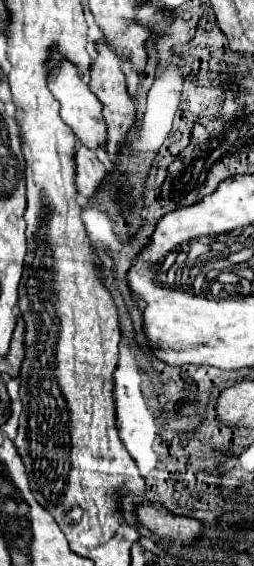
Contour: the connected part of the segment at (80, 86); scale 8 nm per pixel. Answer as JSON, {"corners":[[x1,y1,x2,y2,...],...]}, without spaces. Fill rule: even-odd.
{"corners":[[53,54,53,72,49,74,49,90,61,104,61,118,63,122,75,132,77,140,87,146,89,150,97,150,107,142,107,126,103,120,103,104,97,100,97,96,89,90,87,82,77,74,77,68,69,64,67,60,61,60,61,56]]}

